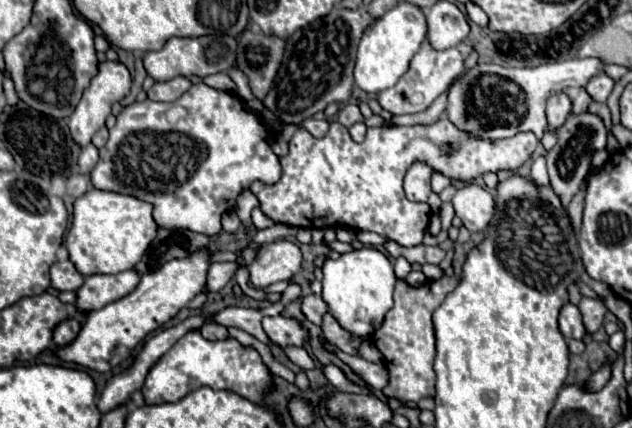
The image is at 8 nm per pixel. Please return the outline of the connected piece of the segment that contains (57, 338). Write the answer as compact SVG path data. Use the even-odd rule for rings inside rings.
M68 319L68 321L60 323L56 327L56 331L54 331L54 343L56 345L68 345L68 343L72 343L76 339L80 327L82 327L82 323L78 319Z

